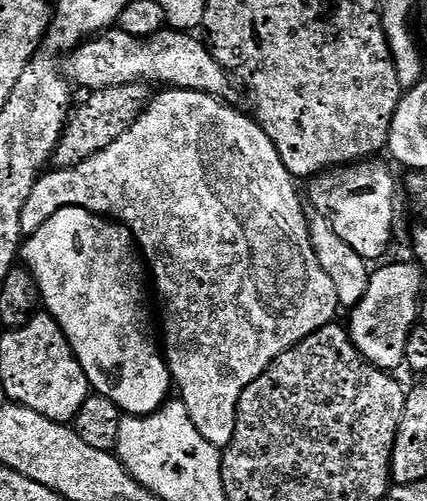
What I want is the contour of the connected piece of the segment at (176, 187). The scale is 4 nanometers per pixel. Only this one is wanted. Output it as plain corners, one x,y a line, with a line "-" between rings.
185,88
160,90
151,97
144,113
106,150
86,158
73,168
56,168
48,170
37,180
34,190
30,190
30,198
26,198
26,206
22,206
22,230
25,237
30,237
47,222
58,210
63,208
85,208
98,216
111,218
132,231
139,251
146,261
154,292
160,295
164,303
164,340
162,351
164,361
172,375
172,383
178,393
178,399
186,406
194,426
198,426
198,434
206,438
215,448
227,448
230,438
234,438
236,425
236,407
242,398
242,390
254,382
269,366
286,350
290,350
298,342
302,342
314,330
333,323
337,319
336,312
340,308
338,298
334,294
334,286
322,266
318,266
318,258
312,249
312,239
308,229
309,213
304,212
305,201
302,192
296,189
297,181
286,170
282,158
276,149
277,141
267,131
263,132
254,121
232,108
227,108
223,99
207,96
205,92
187,92

